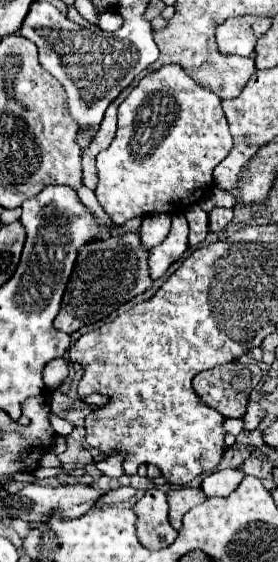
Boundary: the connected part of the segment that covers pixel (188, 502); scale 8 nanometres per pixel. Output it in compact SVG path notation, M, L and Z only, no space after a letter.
M182 487L182 489L172 489L168 491L168 505L170 505L170 525L174 529L180 529L182 525L182 517L196 505L200 505L204 501L204 493L202 489L192 489L192 487Z

